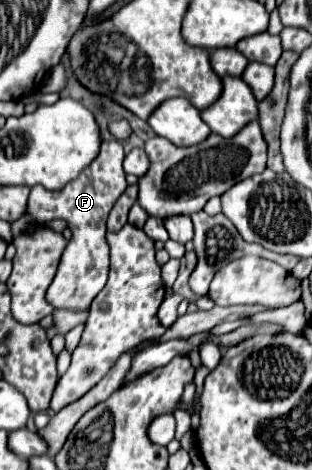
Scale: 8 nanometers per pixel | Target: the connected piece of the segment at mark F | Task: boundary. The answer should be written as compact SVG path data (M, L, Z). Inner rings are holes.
M104 141L98 157L82 171L82 175L78 175L78 179L70 181L66 187L58 191L46 191L40 185L36 185L30 193L30 199L28 199L30 217L34 217L38 223L64 219L68 229L72 231L72 239L64 249L64 255L58 265L58 273L46 293L46 299L56 309L62 309L62 307L84 309L106 285L108 265L110 265L110 247L106 243L106 219L116 199L128 187L122 161L124 161L122 143Z

